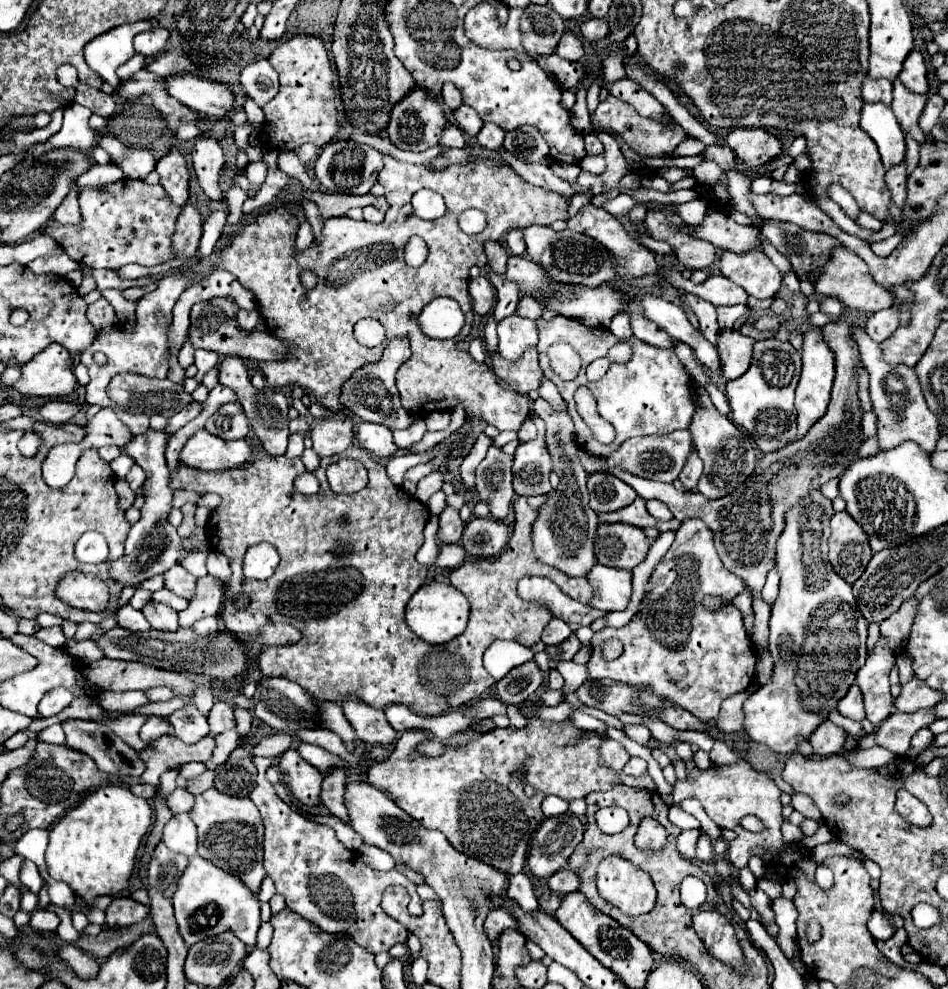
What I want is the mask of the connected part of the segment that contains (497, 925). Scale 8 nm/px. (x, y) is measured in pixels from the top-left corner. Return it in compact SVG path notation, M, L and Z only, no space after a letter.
M495 909L493 913L489 913L489 917L485 921L485 931L489 933L489 939L491 941L495 937L499 937L499 933L508 927L513 927L513 929L520 931L515 915L513 913L507 913L507 909Z

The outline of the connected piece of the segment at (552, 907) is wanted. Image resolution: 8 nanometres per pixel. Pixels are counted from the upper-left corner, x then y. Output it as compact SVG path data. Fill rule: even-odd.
M543 893L539 897L539 907L549 915L553 915L559 909L559 905L561 905L561 897L557 893Z

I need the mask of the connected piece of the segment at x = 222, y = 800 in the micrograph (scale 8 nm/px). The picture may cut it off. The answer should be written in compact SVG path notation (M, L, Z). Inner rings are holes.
M215 787L195 797L195 807L191 809L191 817L199 831L199 855L213 865L241 877L249 889L255 893L265 877L263 869L263 821L255 803L245 797L233 797L219 793ZM219 823L245 823L245 825L219 825Z

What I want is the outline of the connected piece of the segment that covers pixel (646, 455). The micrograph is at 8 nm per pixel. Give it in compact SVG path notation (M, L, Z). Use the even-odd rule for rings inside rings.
M673 431L667 435L633 437L633 439L625 441L617 449L617 453L613 453L609 457L593 457L591 453L585 453L585 451L579 451L579 457L581 457L581 463L583 463L587 473L599 471L601 465L623 465L623 469L629 469L637 477L649 477L649 479L673 483L679 477L683 465L687 463L691 451L693 451L693 443L691 443L689 431Z

